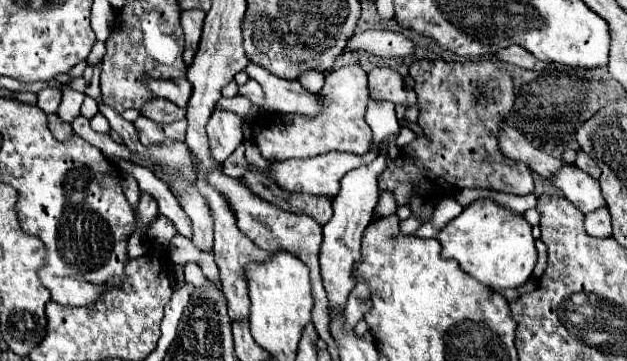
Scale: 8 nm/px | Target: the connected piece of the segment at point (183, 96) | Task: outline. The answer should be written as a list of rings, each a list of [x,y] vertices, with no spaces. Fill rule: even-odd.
[[[145,78],[145,84],[149,84],[149,90],[153,92],[153,96],[171,100],[179,108],[185,108],[189,102],[191,84],[187,78],[181,78],[181,80],[149,80],[149,78]]]

